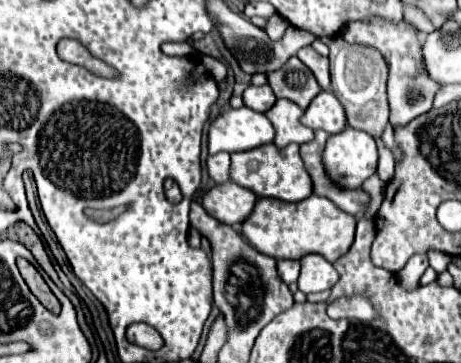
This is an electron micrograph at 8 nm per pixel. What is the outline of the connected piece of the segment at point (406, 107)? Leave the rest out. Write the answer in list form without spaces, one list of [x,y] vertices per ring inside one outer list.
[[[370,17],[364,21],[348,21],[342,27],[340,33],[350,43],[362,43],[362,45],[374,45],[386,59],[390,77],[388,77],[388,103],[390,103],[390,123],[406,125],[414,117],[428,113],[432,109],[432,101],[436,91],[442,87],[434,79],[428,77],[424,71],[424,57],[422,57],[422,43],[420,43],[420,31],[406,23],[404,19],[398,23],[392,23],[384,17]]]

